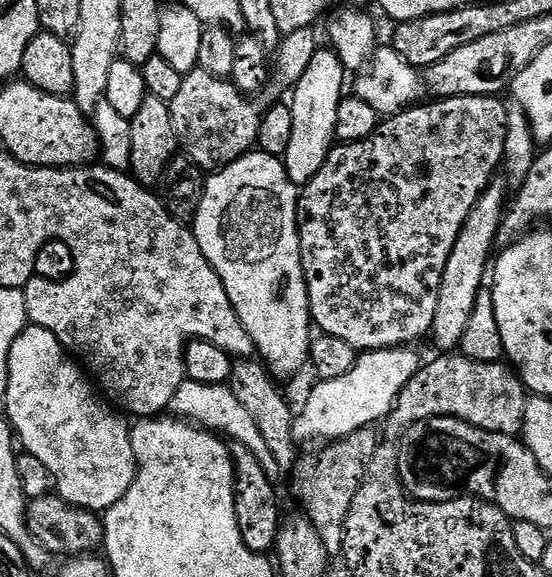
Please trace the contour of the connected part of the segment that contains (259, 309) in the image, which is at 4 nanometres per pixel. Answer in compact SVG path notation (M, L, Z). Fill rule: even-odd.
M251 152L237 158L231 166L223 166L221 170L211 173L206 179L206 191L202 197L202 203L198 209L192 223L192 229L196 240L200 244L200 252L212 264L212 268L220 276L224 288L228 292L228 300L232 300L232 308L236 308L236 316L240 316L240 324L244 324L244 332L254 341L254 348L257 357L264 363L266 370L271 375L294 374L303 365L307 365L310 356L310 344L312 341L312 319L310 316L310 301L308 300L308 288L306 287L306 277L302 267L302 257L300 256L300 240L298 239L298 200L300 197L299 187L294 185L294 181L288 176L286 163L281 157L273 154L263 154L261 152Z

